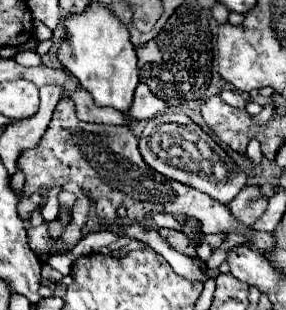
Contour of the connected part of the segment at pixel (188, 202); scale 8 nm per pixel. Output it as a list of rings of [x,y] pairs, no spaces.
[[[63,96],[53,112],[51,124],[43,134],[41,142],[25,150],[17,162],[19,170],[25,174],[25,194],[45,192],[49,188],[61,188],[65,182],[77,182],[89,192],[95,202],[97,214],[101,218],[101,228],[111,226],[117,220],[115,210],[119,206],[127,208],[127,216],[133,222],[141,222],[151,212],[169,212],[193,216],[203,222],[203,232],[247,232],[247,226],[239,224],[227,206],[201,194],[199,190],[169,180],[159,172],[153,172],[141,158],[137,148],[137,138],[131,134],[129,126],[105,126],[81,122],[75,116],[75,104],[69,96]]]

